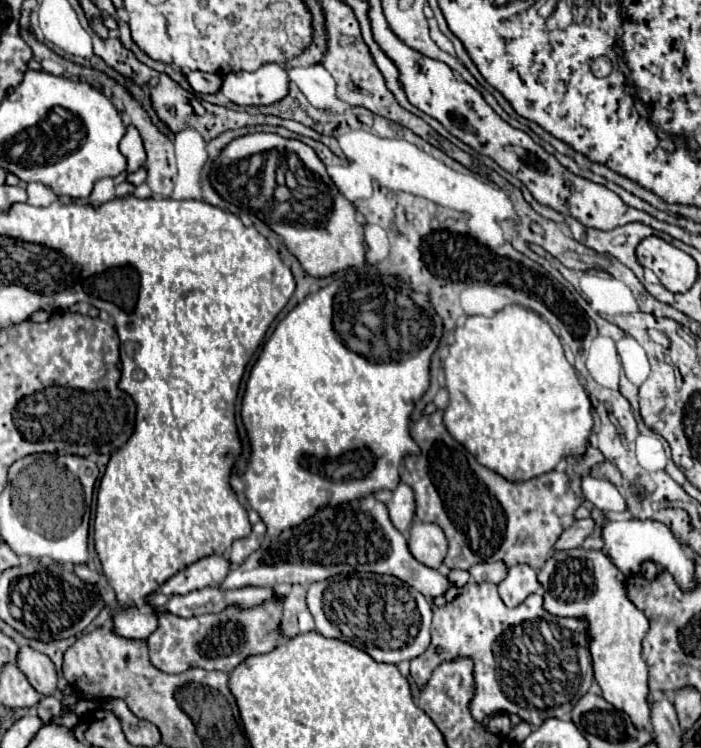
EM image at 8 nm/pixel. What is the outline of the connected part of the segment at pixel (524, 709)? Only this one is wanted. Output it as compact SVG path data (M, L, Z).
M467 582L465 586L461 588L451 588L449 592L449 598L441 602L441 596L439 598L433 598L431 600L431 608L433 608L433 624L431 624L431 646L423 652L423 656L417 656L415 660L411 660L411 678L417 682L419 688L423 688L431 676L431 672L445 660L451 660L451 658L457 658L457 656L469 656L473 658L475 662L475 682L477 682L477 692L475 692L475 698L471 700L471 714L477 722L483 722L487 716L493 716L493 714L499 714L499 712L507 712L507 714L519 714L525 722L533 724L533 726L539 726L543 724L543 720L549 720L551 716L559 716L559 718L569 718L571 714L571 708L579 702L579 698L583 694L587 694L591 682L593 682L593 668L591 668L591 654L589 654L589 638L587 638L587 630L585 630L585 624L577 618L559 618L559 616L553 616L549 612L543 610L543 598L539 594L531 594L521 606L517 608L507 608L503 604L503 600L499 598L497 594L497 586L495 584L475 584L475 582Z

